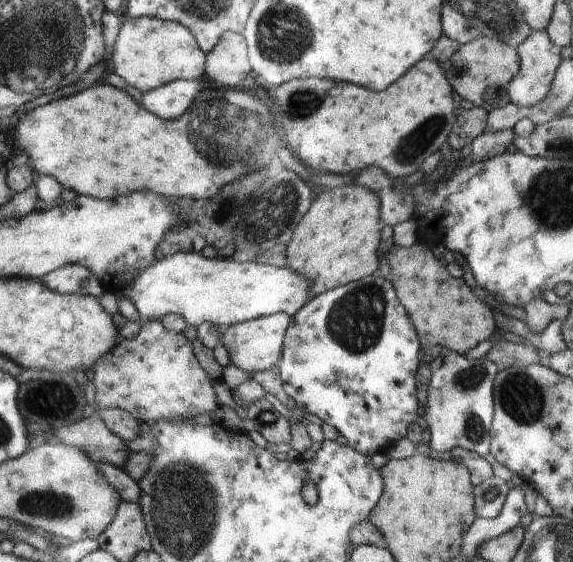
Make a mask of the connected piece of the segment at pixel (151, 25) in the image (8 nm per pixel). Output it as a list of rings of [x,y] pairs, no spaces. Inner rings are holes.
[[[126,16],[121,25],[113,53],[109,58],[110,71],[116,72],[130,86],[148,92],[148,90],[152,91],[152,88],[161,87],[166,82],[178,79],[198,80],[204,74],[208,56],[198,48],[194,36],[190,34],[192,30],[185,25],[156,17]]]

